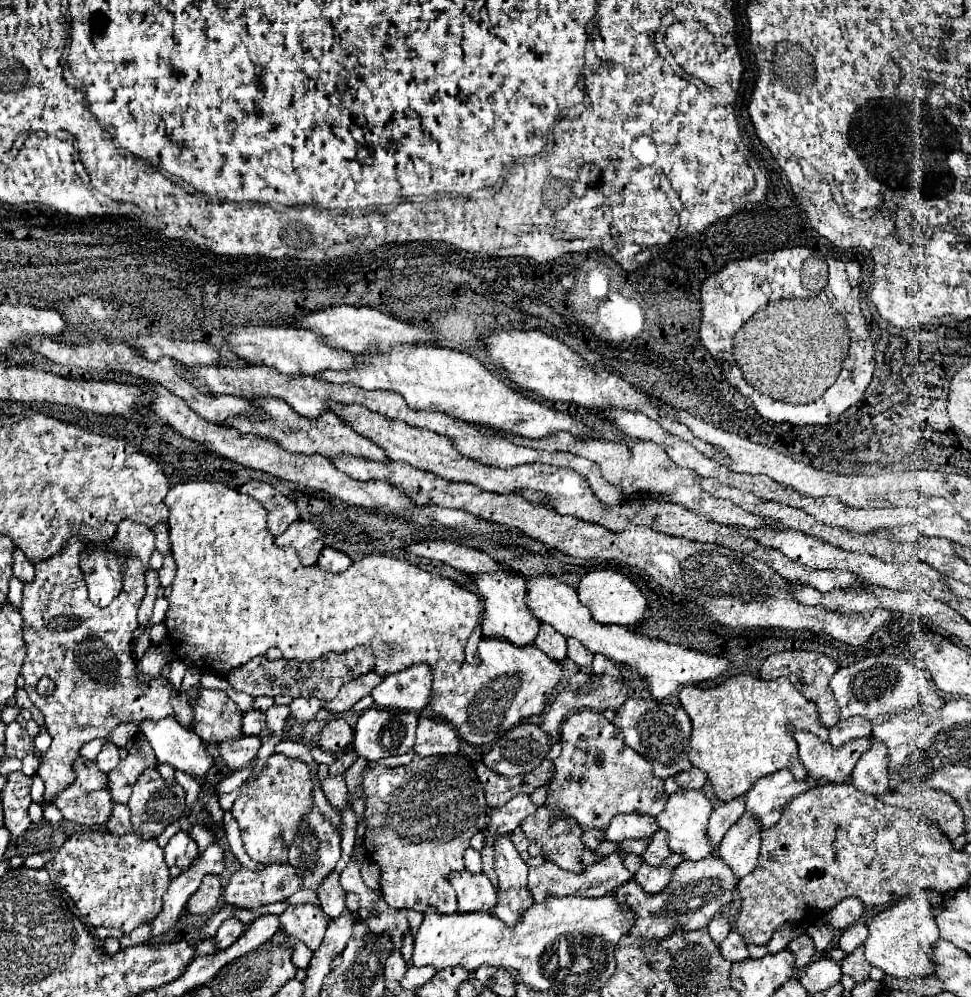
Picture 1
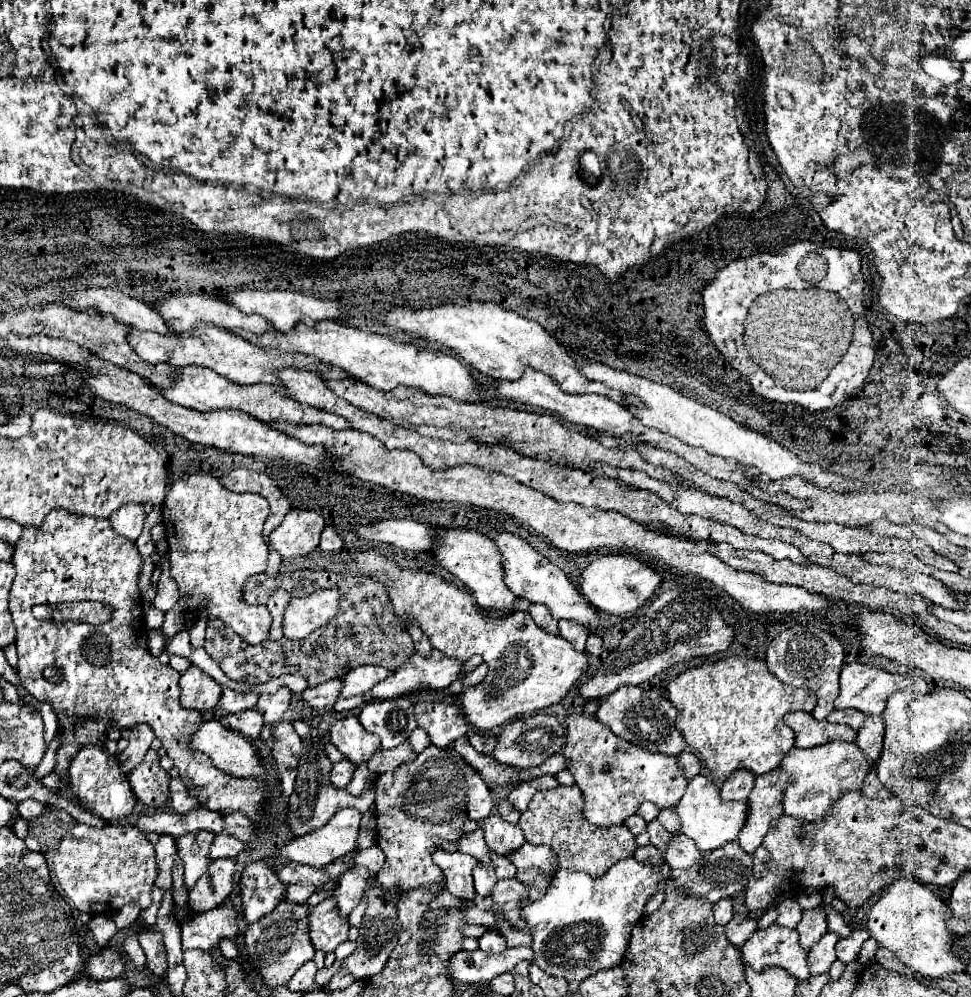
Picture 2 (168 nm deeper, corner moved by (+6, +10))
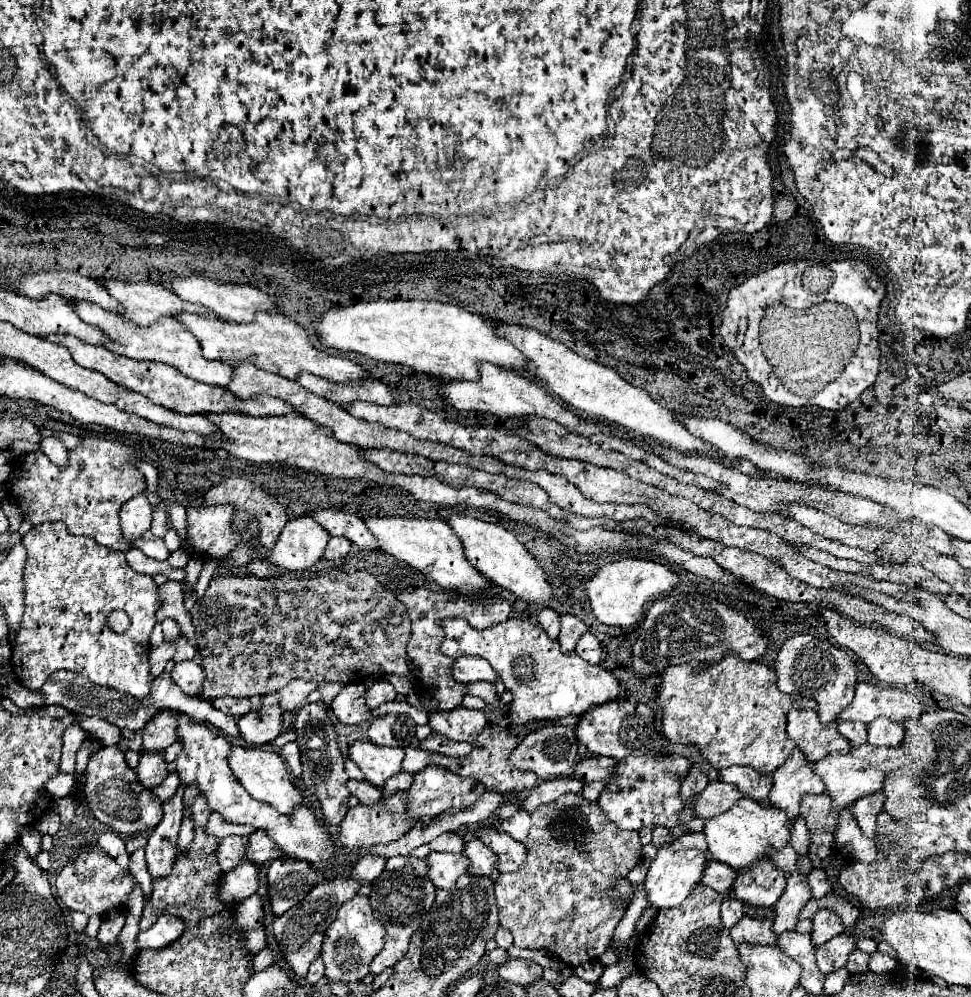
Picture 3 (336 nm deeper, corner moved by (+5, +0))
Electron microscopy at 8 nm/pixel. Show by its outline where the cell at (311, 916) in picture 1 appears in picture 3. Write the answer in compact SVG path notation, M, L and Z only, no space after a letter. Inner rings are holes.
M357 895L341 905L337 919L327 927L321 959L325 965L325 977L329 981L359 981L369 973L371 959L385 945L385 927L373 917L371 903L367 897Z

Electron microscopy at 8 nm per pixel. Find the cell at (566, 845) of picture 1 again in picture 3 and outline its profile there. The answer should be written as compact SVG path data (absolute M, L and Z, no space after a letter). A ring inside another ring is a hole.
M561 795L555 803L547 803L531 813L531 831L523 841L527 859L515 873L503 873L495 881L495 899L499 907L499 923L513 935L513 945L523 949L543 949L563 963L575 967L605 953L613 931L623 917L623 909L609 903L605 889L615 879L627 875L641 859L641 843L637 831L621 831L597 807L597 803L581 795Z

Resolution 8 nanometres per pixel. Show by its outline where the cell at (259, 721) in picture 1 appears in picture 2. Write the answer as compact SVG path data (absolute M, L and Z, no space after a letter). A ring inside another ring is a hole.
M222 689L222 695L220 695L220 707L226 711L226 713L238 713L238 711L244 711L244 709L250 709L254 707L258 701L258 695L256 693L238 693L238 691L232 691L232 689Z

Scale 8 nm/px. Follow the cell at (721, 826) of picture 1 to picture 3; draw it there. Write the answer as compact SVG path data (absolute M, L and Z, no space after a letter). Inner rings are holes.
M727 767L719 773L719 779L725 783L733 783L743 797L765 801L771 789L771 777L761 775L751 767Z

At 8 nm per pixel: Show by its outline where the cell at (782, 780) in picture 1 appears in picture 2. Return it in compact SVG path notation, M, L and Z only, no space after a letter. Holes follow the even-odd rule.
M840 739L810 749L794 747L780 767L794 779L784 793L784 811L800 821L822 821L838 797L848 791L860 791L866 775L872 769L870 759L856 743L846 743Z

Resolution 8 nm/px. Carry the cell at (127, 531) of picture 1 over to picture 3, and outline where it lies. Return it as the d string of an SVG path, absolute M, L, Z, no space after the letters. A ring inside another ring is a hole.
M145 493L127 501L121 509L121 537L129 543L141 539L151 525L151 507Z

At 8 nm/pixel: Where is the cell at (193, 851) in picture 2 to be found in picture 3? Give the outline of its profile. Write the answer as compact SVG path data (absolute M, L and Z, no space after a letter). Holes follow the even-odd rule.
M229 835L217 843L215 847L217 863L225 873L231 871L243 859L245 843L247 843L247 837L237 837L237 835Z

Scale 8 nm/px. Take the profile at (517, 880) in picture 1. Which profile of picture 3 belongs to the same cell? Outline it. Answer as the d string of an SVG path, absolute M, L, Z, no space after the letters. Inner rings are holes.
M517 811L511 819L497 823L495 829L499 833L509 833L515 841L523 841L529 835L529 813L527 811Z

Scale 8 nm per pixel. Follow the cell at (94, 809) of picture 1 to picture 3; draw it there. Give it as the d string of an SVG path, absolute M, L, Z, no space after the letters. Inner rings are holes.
M103 747L95 755L91 755L83 777L85 777L83 795L87 807L91 809L97 821L109 825L115 833L147 835L163 819L163 807L159 799L153 795L153 791L147 791L139 785L135 771L129 769L119 747Z

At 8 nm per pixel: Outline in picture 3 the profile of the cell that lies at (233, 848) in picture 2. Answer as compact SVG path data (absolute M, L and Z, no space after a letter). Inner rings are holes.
M255 831L247 837L247 847L245 847L245 859L251 863L259 863L259 865L269 865L271 861L279 859L283 855L283 851L279 851L275 847L273 841L269 841L265 831Z

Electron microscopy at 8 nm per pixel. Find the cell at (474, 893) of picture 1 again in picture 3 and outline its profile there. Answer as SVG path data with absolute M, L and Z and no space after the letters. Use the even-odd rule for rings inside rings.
M429 853L427 855L429 865L429 879L439 889L451 889L455 887L457 879L467 873L469 859L465 855L457 853Z

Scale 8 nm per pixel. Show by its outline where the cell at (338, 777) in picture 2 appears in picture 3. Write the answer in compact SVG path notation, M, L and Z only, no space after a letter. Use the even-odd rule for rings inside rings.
M347 781L347 789L351 795L355 795L363 805L375 805L381 801L381 789L373 787L367 781Z

